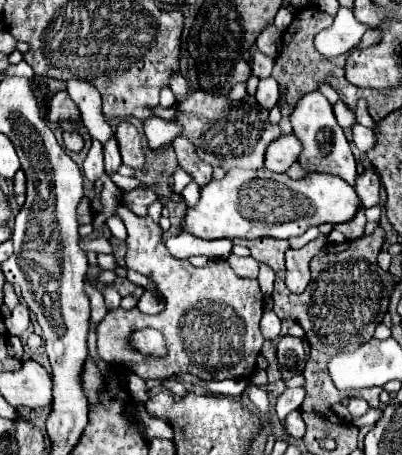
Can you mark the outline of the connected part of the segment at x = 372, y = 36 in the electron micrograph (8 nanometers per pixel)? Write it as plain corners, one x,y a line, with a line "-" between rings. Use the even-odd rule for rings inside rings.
366,30
366,34
364,34
364,38
362,38
362,42
358,44
358,48
362,50
362,48
370,48
370,46
376,46
378,42
382,40
382,32
380,30

